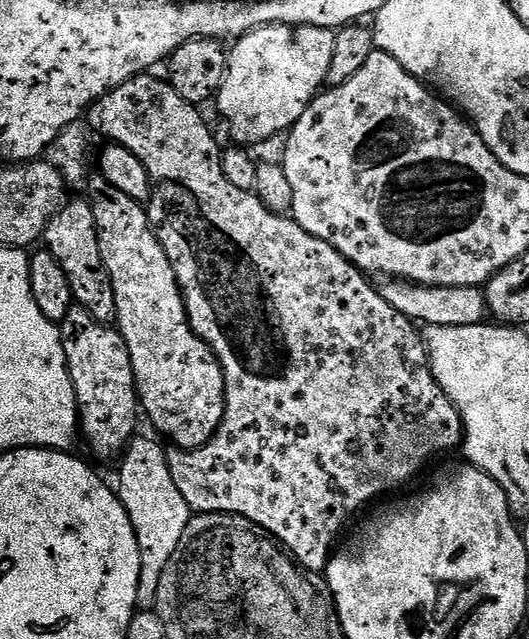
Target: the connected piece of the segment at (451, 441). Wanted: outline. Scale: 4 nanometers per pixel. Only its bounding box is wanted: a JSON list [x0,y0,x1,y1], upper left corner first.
[88,72,464,574]

